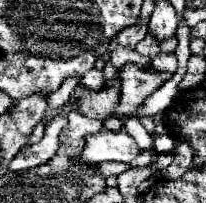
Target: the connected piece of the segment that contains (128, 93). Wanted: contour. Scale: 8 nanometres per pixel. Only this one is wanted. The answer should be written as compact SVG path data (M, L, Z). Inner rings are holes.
M125 65L119 71L123 89L121 89L121 101L115 107L115 117L121 123L125 123L127 117L135 117L135 109L171 77L173 73L159 73L159 71L149 73L137 65Z

